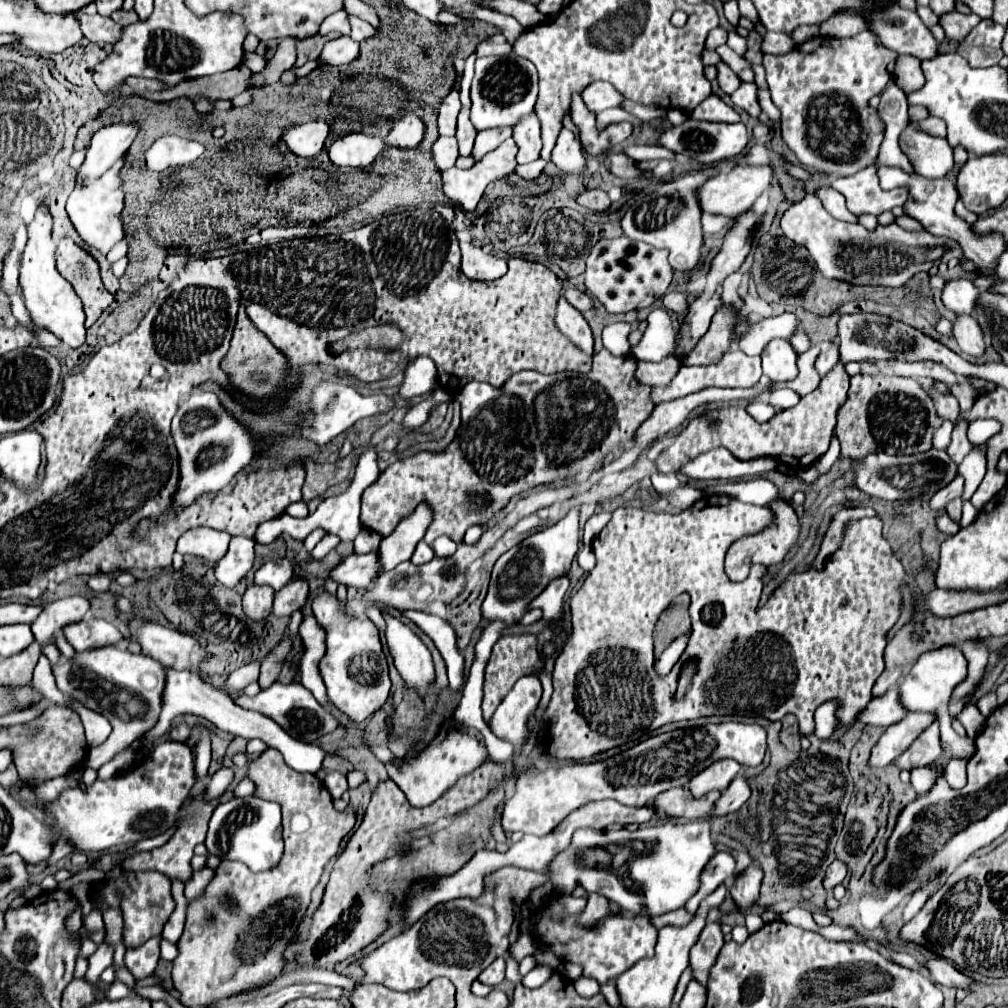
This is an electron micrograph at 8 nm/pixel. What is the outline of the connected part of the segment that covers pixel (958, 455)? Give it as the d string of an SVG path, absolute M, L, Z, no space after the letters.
M958 419L958 425L956 425L954 431L952 431L952 443L950 443L950 447L946 449L946 453L952 457L952 461L954 461L956 465L960 465L962 459L964 459L972 449L980 449L980 451L984 451L984 445L980 445L980 447L972 447L972 443L966 439L966 429L968 429L966 421Z

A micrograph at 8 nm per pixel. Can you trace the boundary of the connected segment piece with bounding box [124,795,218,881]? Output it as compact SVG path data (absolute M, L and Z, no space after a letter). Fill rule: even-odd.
M202 795L198 799L194 799L194 803L190 805L188 813L182 815L182 823L178 827L178 831L172 835L172 839L158 847L158 849L152 849L148 853L138 853L134 857L130 857L128 861L124 861L124 867L128 871L160 871L164 875L168 875L170 879L180 879L180 881L188 881L190 875L192 875L192 867L190 867L190 859L192 859L192 851L198 843L204 843L204 837L206 837L206 829L208 829L208 821L210 821L210 815L214 811L214 807L218 805L218 801L212 801L212 803L204 803L202 801Z

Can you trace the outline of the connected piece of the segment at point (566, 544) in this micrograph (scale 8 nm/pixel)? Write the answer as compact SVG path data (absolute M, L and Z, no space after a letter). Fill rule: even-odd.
M573 507L568 511L564 519L560 519L556 525L546 527L538 533L532 533L524 541L520 541L516 547L506 551L494 565L488 595L482 605L482 615L488 621L500 619L508 625L514 625L522 619L526 613L528 603L538 597L544 587L556 579L562 577L570 571L572 559L578 551L579 539L579 507Z

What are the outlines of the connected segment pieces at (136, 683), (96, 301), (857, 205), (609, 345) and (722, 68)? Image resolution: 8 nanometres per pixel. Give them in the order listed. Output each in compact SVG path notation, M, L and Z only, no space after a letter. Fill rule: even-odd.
M106 645L106 649L88 649L86 653L76 653L70 661L52 665L52 673L64 695L70 695L84 707L104 715L112 725L110 737L102 745L88 749L84 767L98 769L110 761L118 749L126 749L138 735L150 731L158 721L166 673L164 667L148 655L134 655L116 645Z
M68 239L62 241L62 245L58 245L56 249L56 269L82 299L86 329L92 327L102 311L114 301L114 297L106 291L100 279L98 261L88 251L78 247L72 239Z
M868 167L852 177L836 177L830 181L830 187L846 197L846 205L856 217L878 217L880 213L890 211L892 207L902 207L908 199L908 189L904 187L892 191L880 189L874 167Z
M612 323L612 325L606 325L604 327L604 333L602 333L602 343L604 347L614 353L614 355L628 355L630 351L630 343L628 343L628 333L632 331L634 325L630 323Z
M720 63L716 69L718 69L718 77L716 79L718 79L718 85L720 85L722 93L726 93L726 95L734 93L738 89L738 85L740 85L738 75L726 63Z

